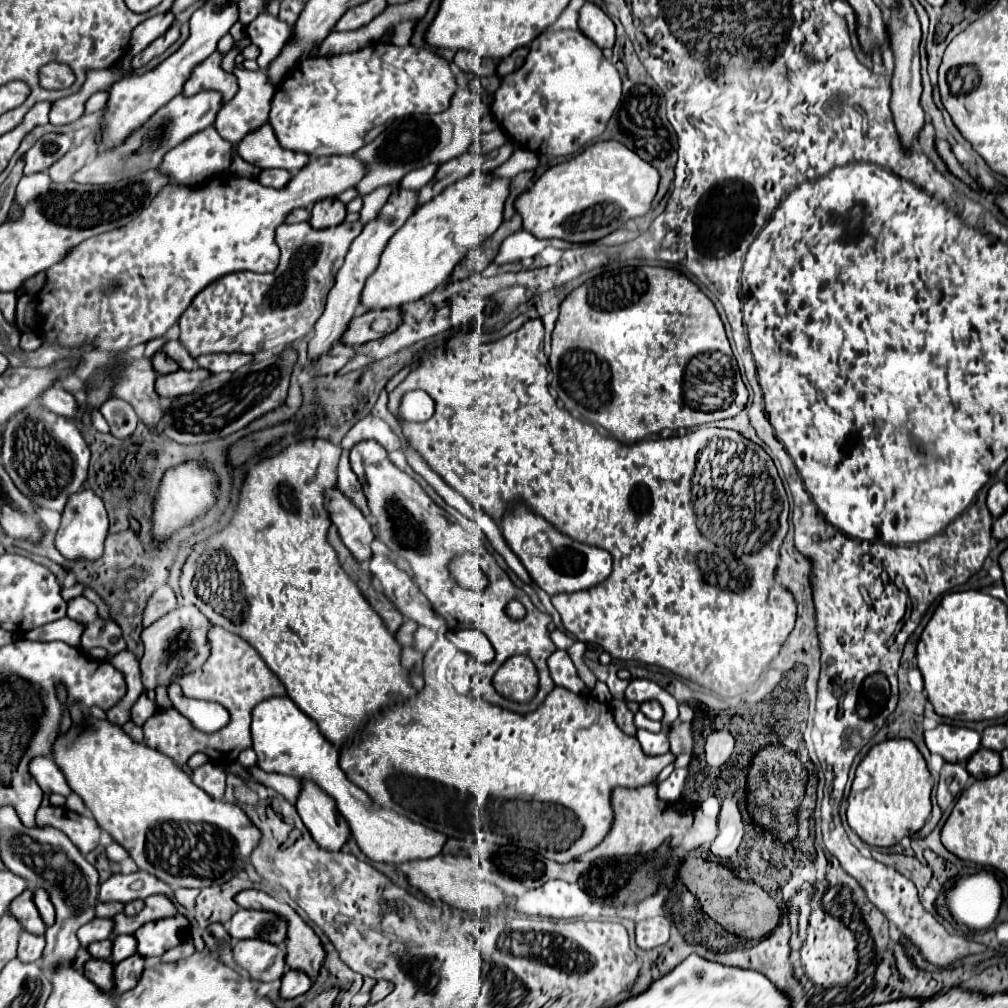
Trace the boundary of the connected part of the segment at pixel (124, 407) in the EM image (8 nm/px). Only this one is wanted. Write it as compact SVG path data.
M116 396L108 398L100 406L100 412L106 418L106 422L110 424L110 432L116 438L128 438L138 424L138 416L136 416L134 408Z

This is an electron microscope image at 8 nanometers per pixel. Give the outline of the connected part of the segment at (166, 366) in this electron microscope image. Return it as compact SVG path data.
M156 352L154 358L152 358L152 362L154 362L154 368L156 368L158 374L170 374L174 370L180 370L180 366L172 358L168 358L166 354L162 354L162 352Z

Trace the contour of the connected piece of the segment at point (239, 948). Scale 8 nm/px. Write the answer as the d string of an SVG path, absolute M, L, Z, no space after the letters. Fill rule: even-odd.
M240 940L232 948L234 962L248 970L252 980L272 982L284 974L284 950L262 940Z

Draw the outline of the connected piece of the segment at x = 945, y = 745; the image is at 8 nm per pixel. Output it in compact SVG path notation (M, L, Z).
M940 724L924 732L926 746L932 754L940 754L946 762L964 762L980 746L980 734L968 728Z

